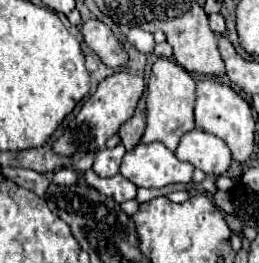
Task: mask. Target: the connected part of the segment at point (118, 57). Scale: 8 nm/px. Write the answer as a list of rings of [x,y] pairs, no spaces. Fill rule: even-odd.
[[[98,19],[82,21],[78,25],[80,33],[84,35],[84,41],[88,47],[94,49],[94,53],[108,65],[108,67],[120,67],[126,63],[126,53],[110,27],[100,23]]]

